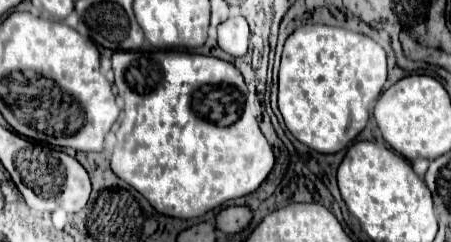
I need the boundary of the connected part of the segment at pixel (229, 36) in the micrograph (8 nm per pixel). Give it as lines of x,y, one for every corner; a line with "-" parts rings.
243,16
227,18
219,24
219,46
231,56
245,56
249,48
249,26

